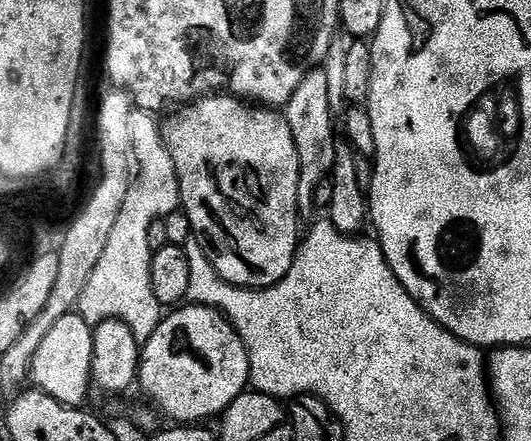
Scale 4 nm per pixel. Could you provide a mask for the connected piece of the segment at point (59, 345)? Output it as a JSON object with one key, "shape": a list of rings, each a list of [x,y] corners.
{"shape":[[[78,314],[61,318],[38,348],[32,363],[31,383],[66,406],[80,406],[90,392],[92,378],[92,328]]]}

